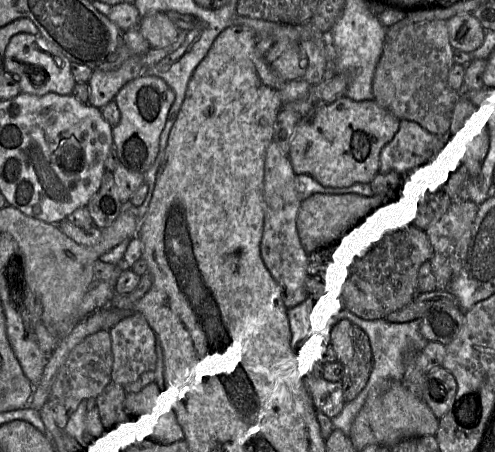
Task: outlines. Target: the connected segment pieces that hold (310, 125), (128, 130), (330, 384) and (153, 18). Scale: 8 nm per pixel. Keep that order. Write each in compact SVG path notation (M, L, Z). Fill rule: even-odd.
M346 96L339 97L298 121L288 155L293 172L295 175L309 175L325 187L345 188L356 183L370 183L379 173L382 149L394 138L399 126L400 119L375 100L355 101Z
M142 73L127 82L114 100L120 112L120 121L112 129L112 137L119 161L130 171L146 174L159 153L160 134L175 100L175 93L163 79Z
M305 370L305 381L315 408L337 415L345 403L341 380L326 379L319 370Z
M164 12L145 15L140 19L138 28L153 49L170 45L179 33L178 28Z

